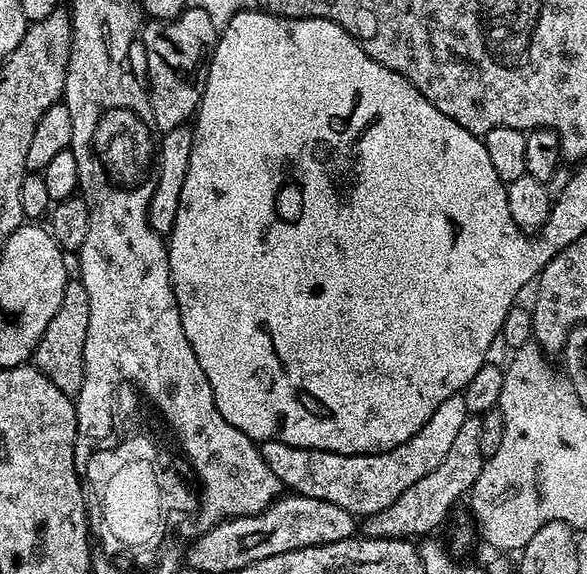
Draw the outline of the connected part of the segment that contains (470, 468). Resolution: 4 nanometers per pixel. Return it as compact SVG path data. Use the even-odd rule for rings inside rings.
M470 416L459 428L455 441L451 443L451 449L447 451L447 457L443 464L435 468L435 472L427 472L423 480L415 480L395 504L383 508L383 512L375 512L370 518L364 519L363 534L366 538L403 538L417 540L422 536L432 535L445 522L445 517L453 510L453 505L461 497L468 495L473 489L475 480L479 480L481 465L486 458L483 452L479 452L479 436L483 432L483 424L480 417Z

